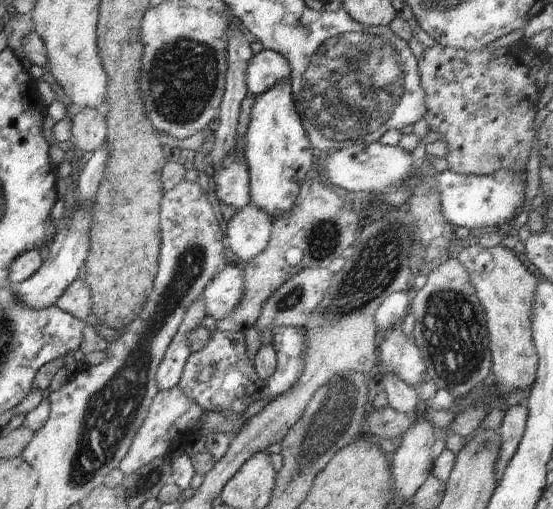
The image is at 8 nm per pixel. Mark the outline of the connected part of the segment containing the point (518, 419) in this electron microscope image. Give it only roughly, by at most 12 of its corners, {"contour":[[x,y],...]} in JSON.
{"contour":[[522,402],[506,411],[500,425],[501,444],[495,478],[523,438],[529,411]]}

